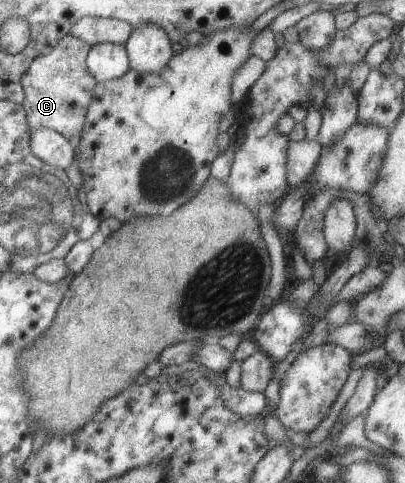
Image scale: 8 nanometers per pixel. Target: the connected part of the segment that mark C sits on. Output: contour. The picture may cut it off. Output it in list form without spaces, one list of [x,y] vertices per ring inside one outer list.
[[[64,35],[47,55],[40,55],[31,60],[26,72],[20,77],[25,94],[20,105],[25,112],[29,128],[51,128],[67,138],[73,147],[78,144],[87,106],[97,83],[87,71],[85,63],[89,48],[87,42]]]

